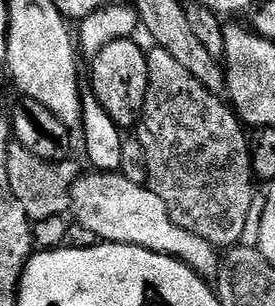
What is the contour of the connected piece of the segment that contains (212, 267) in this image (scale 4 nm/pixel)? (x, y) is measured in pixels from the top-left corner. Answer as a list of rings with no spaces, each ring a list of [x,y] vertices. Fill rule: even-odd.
[[[90,170],[79,175],[78,181],[70,187],[69,211],[80,226],[92,230],[92,234],[107,244],[131,244],[144,250],[159,252],[165,256],[184,262],[203,278],[214,278],[218,274],[219,253],[214,245],[204,242],[204,238],[176,226],[168,214],[168,206],[156,198],[156,194],[146,184],[128,182],[128,178],[118,172]]]

